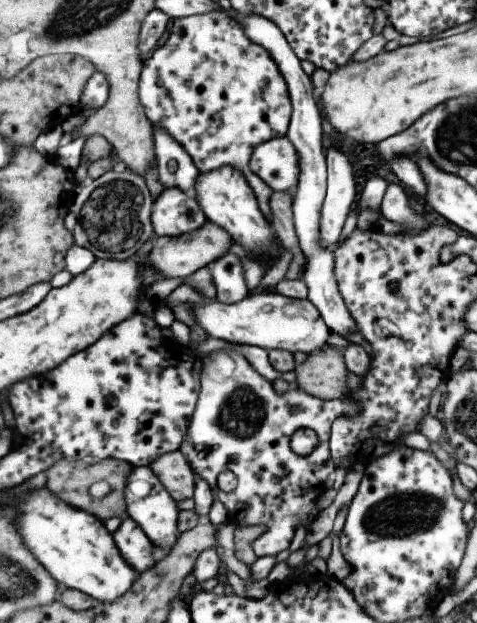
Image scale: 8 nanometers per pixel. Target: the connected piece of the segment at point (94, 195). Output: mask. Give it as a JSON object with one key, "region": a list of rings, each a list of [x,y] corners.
{"region":[[[131,169],[107,171],[99,178],[77,184],[70,208],[77,218],[72,231],[74,244],[90,250],[97,259],[128,259],[136,254],[154,231],[150,219],[154,204],[145,179]]]}

